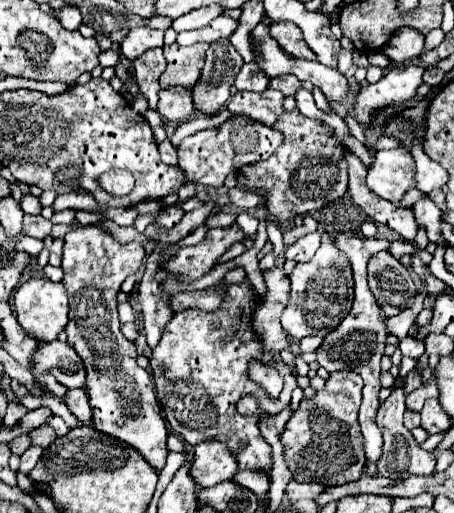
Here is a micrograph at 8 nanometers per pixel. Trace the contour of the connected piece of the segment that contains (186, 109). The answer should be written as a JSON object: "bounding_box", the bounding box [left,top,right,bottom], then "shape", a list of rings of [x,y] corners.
{"bounding_box":[158,91,194,123],"shape":[[[160,91],[158,93],[158,113],[172,123],[182,123],[194,115],[194,103],[192,97],[186,95],[186,91]]]}

